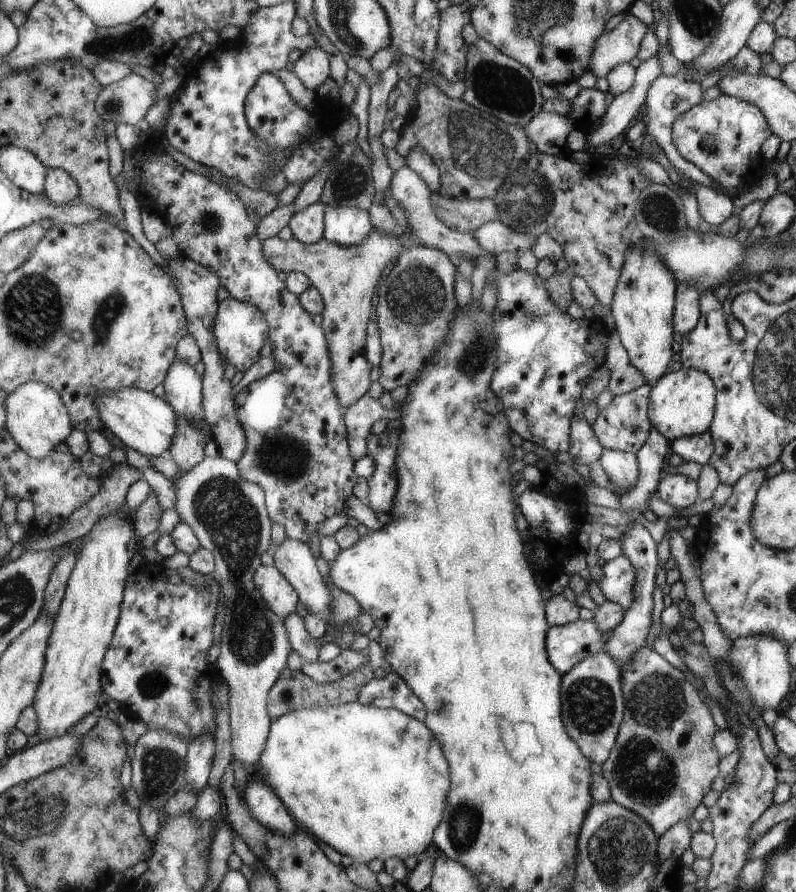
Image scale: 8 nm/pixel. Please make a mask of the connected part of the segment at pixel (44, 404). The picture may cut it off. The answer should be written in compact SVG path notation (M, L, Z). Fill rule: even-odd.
M27 381L7 396L3 403L8 412L6 427L17 444L39 460L45 458L59 442L65 443L74 431L70 410L50 384Z

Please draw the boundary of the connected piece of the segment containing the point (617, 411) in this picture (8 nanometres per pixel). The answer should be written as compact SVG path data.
M643 383L631 392L615 395L610 404L596 414L590 427L596 433L597 440L604 449L635 454L644 445L645 439L653 427L646 411L651 387L649 383Z

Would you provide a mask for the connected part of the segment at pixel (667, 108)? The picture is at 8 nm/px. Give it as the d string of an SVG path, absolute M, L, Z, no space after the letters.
M659 73L649 84L646 90L646 97L644 104L646 105L646 125L645 133L649 133L653 140L660 146L664 152L666 158L675 170L684 178L688 179L694 185L703 185L716 191L726 193L732 198L741 193L729 193L716 183L714 183L706 174L703 174L694 164L691 164L688 160L685 160L673 144L671 138L671 125L674 118L677 118L680 114L683 114L686 110L689 110L693 105L696 105L701 101L702 93L705 86L700 83L694 83L693 81L684 81L683 79L675 77L665 76L663 73Z

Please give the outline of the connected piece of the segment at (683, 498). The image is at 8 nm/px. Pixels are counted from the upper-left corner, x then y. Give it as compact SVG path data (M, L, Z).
M666 474L658 480L655 494L676 509L691 506L697 496L693 480L680 474Z

